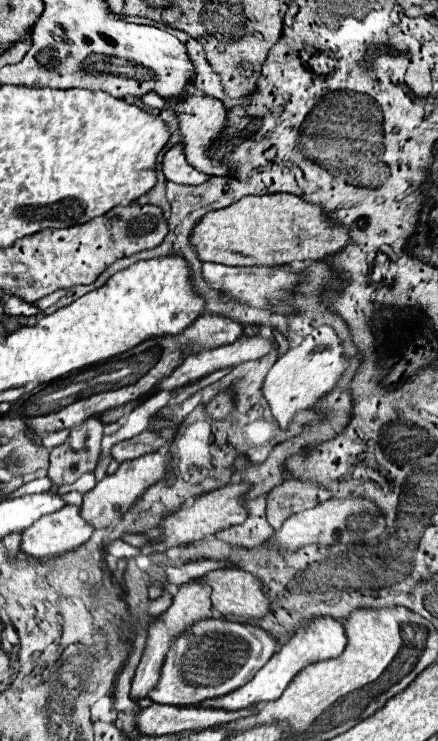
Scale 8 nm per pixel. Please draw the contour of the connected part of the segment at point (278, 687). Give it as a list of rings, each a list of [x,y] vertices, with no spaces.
[[[315,618],[313,622],[309,622],[305,628],[299,628],[297,634],[293,634],[289,638],[289,642],[273,654],[273,658],[265,664],[263,670],[259,670],[255,674],[255,678],[251,678],[247,684],[243,684],[241,688],[219,696],[219,698],[209,698],[203,700],[199,704],[193,704],[191,708],[223,708],[223,710],[239,710],[239,708],[247,708],[255,702],[267,702],[267,700],[277,700],[285,688],[289,686],[289,682],[297,676],[297,672],[301,672],[303,668],[319,662],[319,660],[329,660],[329,658],[337,658],[339,652],[345,650],[345,630],[341,626],[341,622],[333,620],[333,618]]]

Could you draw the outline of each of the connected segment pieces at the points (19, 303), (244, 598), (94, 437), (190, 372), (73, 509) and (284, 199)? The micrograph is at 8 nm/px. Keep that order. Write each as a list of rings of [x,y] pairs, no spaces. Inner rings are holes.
[[[15,296],[11,298],[3,298],[3,306],[5,306],[5,312],[7,314],[13,314],[13,316],[35,316],[39,314],[39,308],[33,306],[33,304],[27,304]]]
[[[219,568],[195,578],[195,582],[211,586],[213,610],[221,616],[263,618],[269,612],[269,600],[263,594],[263,584],[251,572],[241,568]]]
[[[99,418],[69,430],[71,436],[65,444],[53,448],[49,472],[55,472],[55,486],[73,484],[81,474],[97,466],[101,454],[103,424]]]
[[[253,336],[253,338],[239,338],[233,344],[215,348],[215,350],[189,354],[185,362],[179,366],[179,370],[171,374],[167,380],[163,380],[163,384],[159,384],[159,390],[181,388],[213,372],[233,368],[247,360],[257,360],[265,356],[269,350],[271,350],[271,344],[263,336]]]
[[[63,506],[31,524],[21,534],[21,548],[27,558],[49,558],[65,554],[85,544],[93,528],[81,520],[79,506]]]
[[[263,194],[245,196],[227,208],[207,212],[199,224],[193,226],[191,244],[201,262],[219,262],[227,266],[279,266],[295,260],[323,260],[325,256],[343,250],[349,244],[345,228],[333,224],[319,206],[307,204],[295,194]]]

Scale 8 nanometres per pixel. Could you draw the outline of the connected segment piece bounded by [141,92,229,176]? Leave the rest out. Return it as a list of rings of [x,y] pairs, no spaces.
[[[147,92],[145,96],[141,96],[141,102],[143,102],[145,106],[149,106],[149,108],[159,108],[159,110],[171,108],[171,110],[175,112],[177,122],[179,122],[181,142],[185,144],[187,162],[189,162],[195,170],[199,170],[199,172],[203,172],[203,174],[207,174],[207,176],[211,176],[211,174],[227,174],[227,172],[229,172],[227,166],[221,166],[221,164],[217,164],[217,162],[213,162],[213,160],[207,158],[207,148],[209,148],[209,144],[217,138],[217,134],[223,130],[225,118],[227,118],[227,110],[225,110],[225,106],[221,104],[221,100],[215,100],[213,96],[189,94],[189,92],[187,92],[187,96],[179,96],[179,98],[163,98],[163,96],[155,94],[155,92]]]

